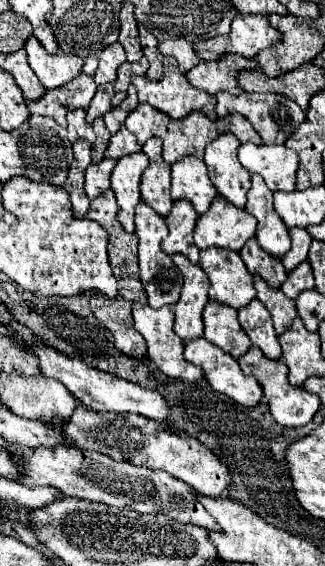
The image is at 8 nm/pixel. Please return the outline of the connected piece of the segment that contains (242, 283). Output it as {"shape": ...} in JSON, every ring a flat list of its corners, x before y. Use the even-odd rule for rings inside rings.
{"shape":[[207,248,201,250,199,264,211,282,209,288,211,300,217,300,239,310,255,298,253,276,243,264,239,252]]}

